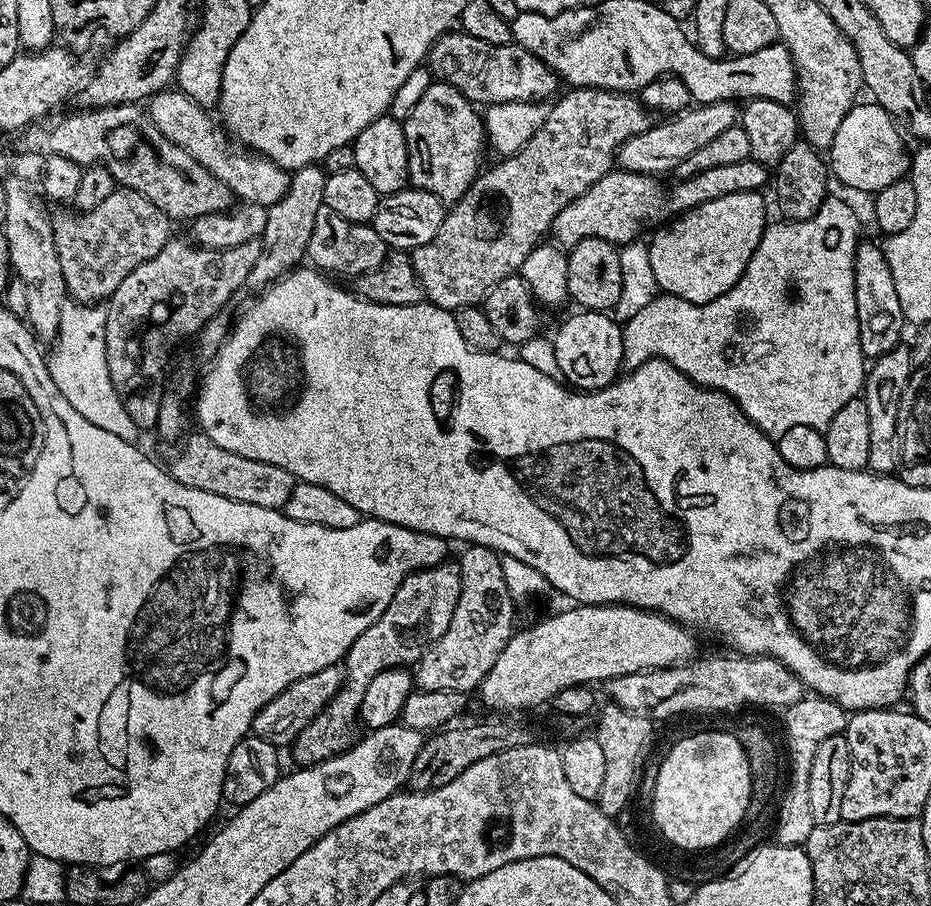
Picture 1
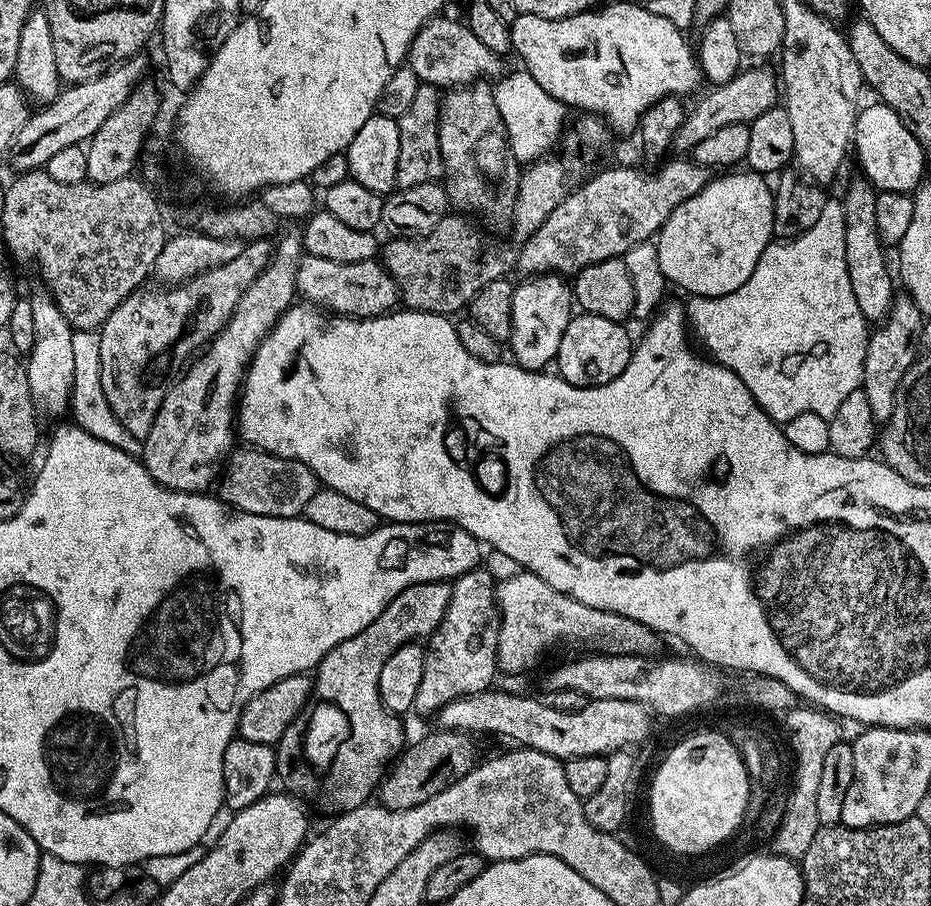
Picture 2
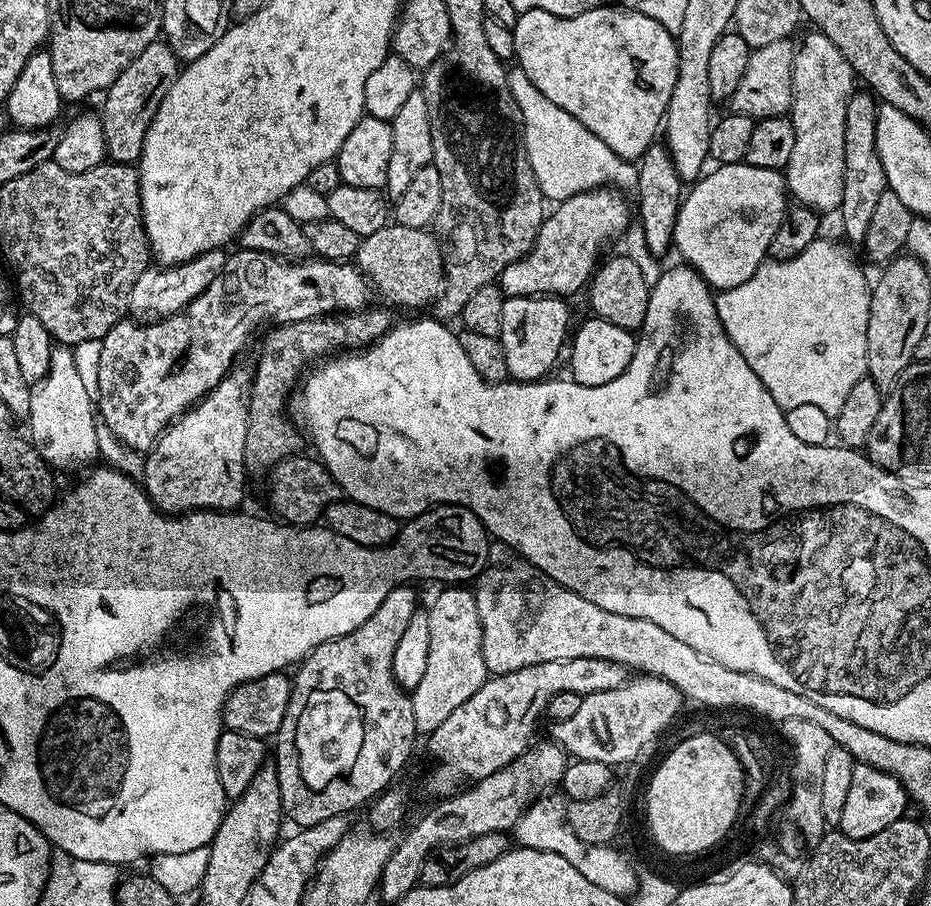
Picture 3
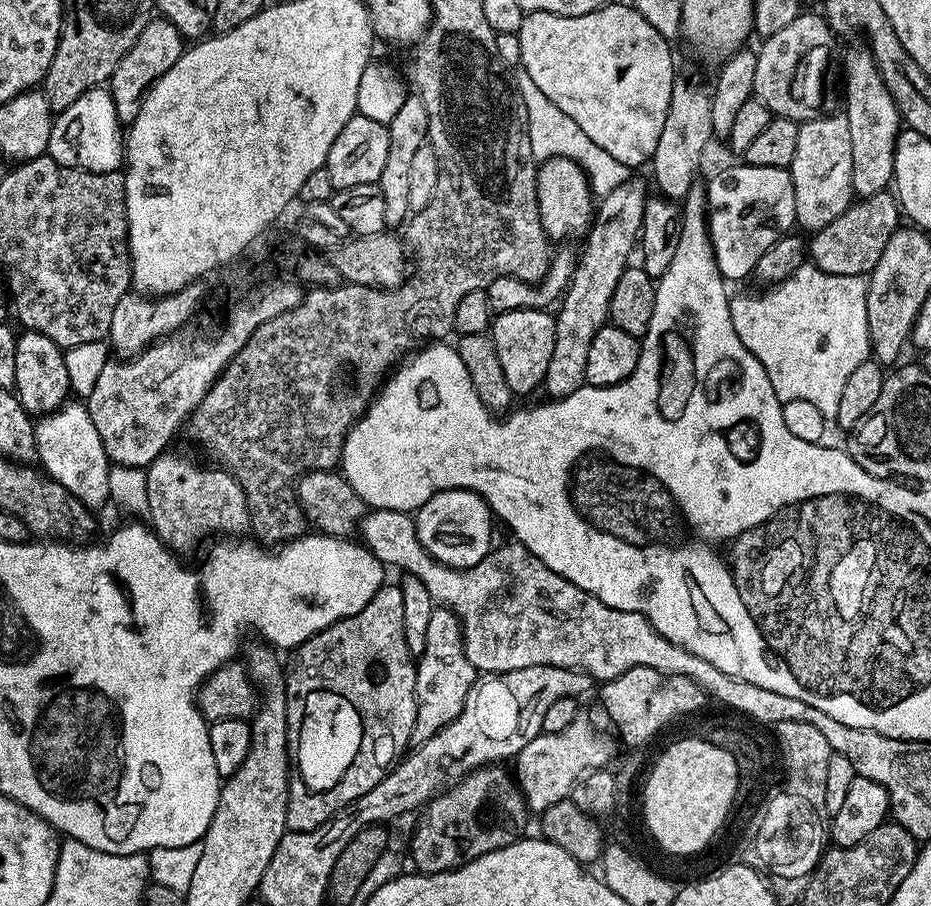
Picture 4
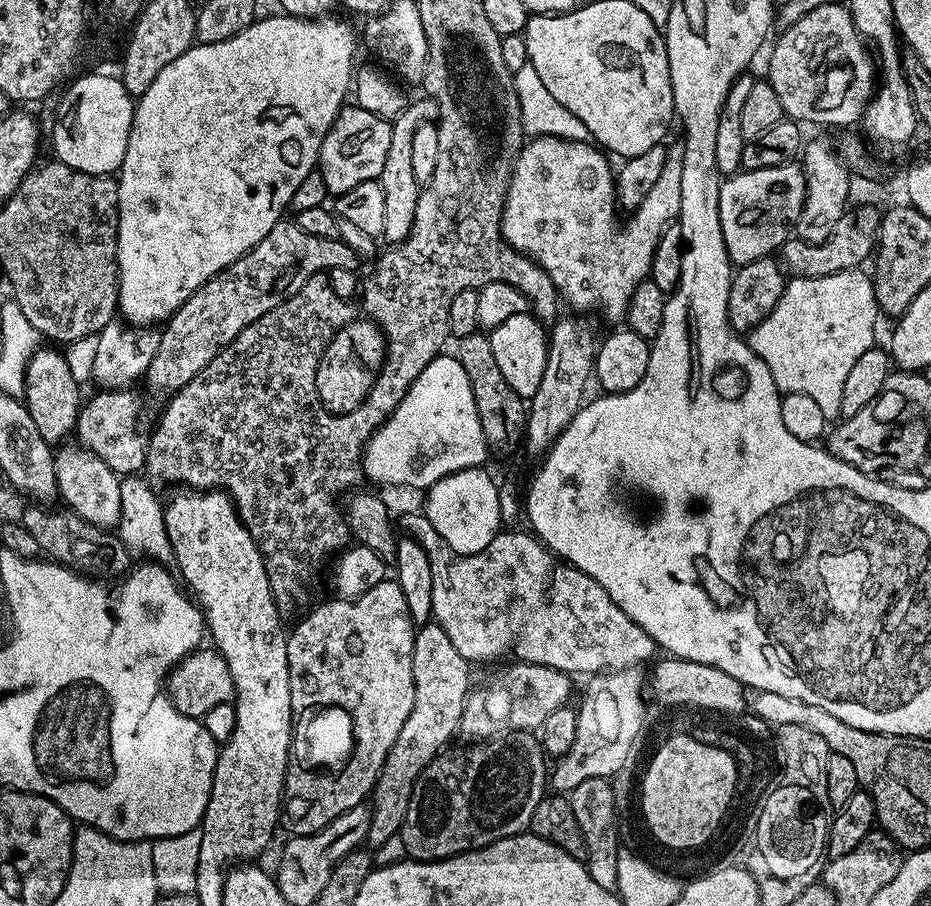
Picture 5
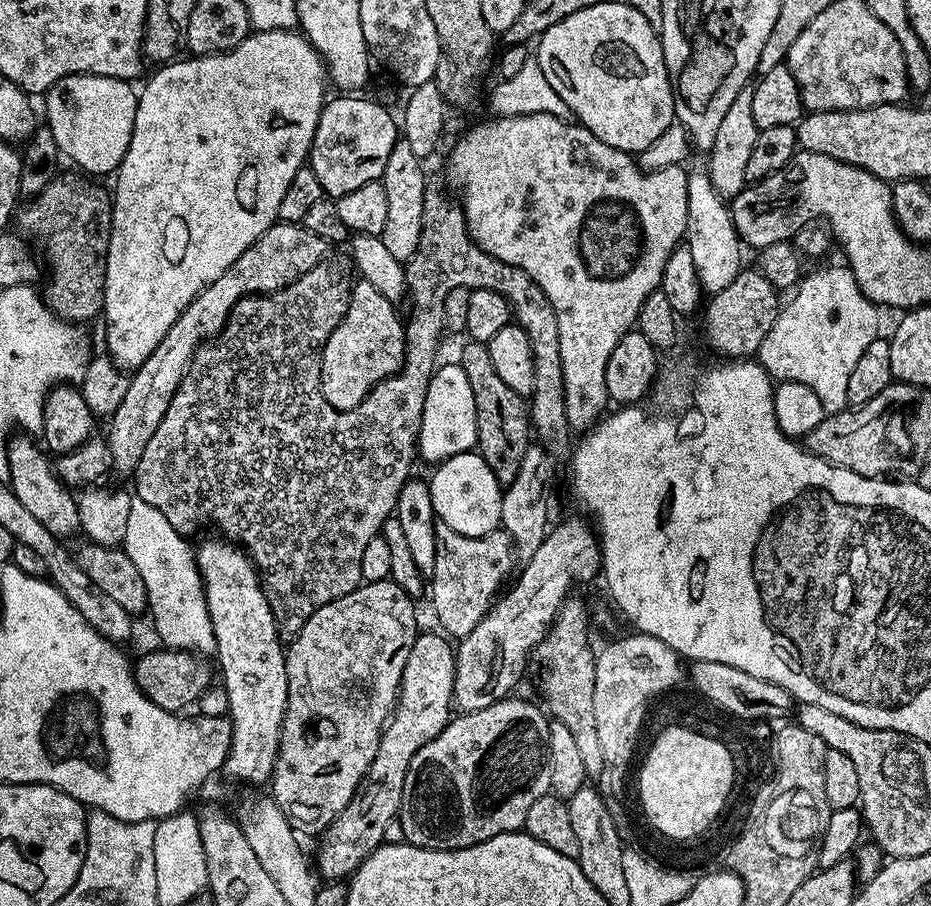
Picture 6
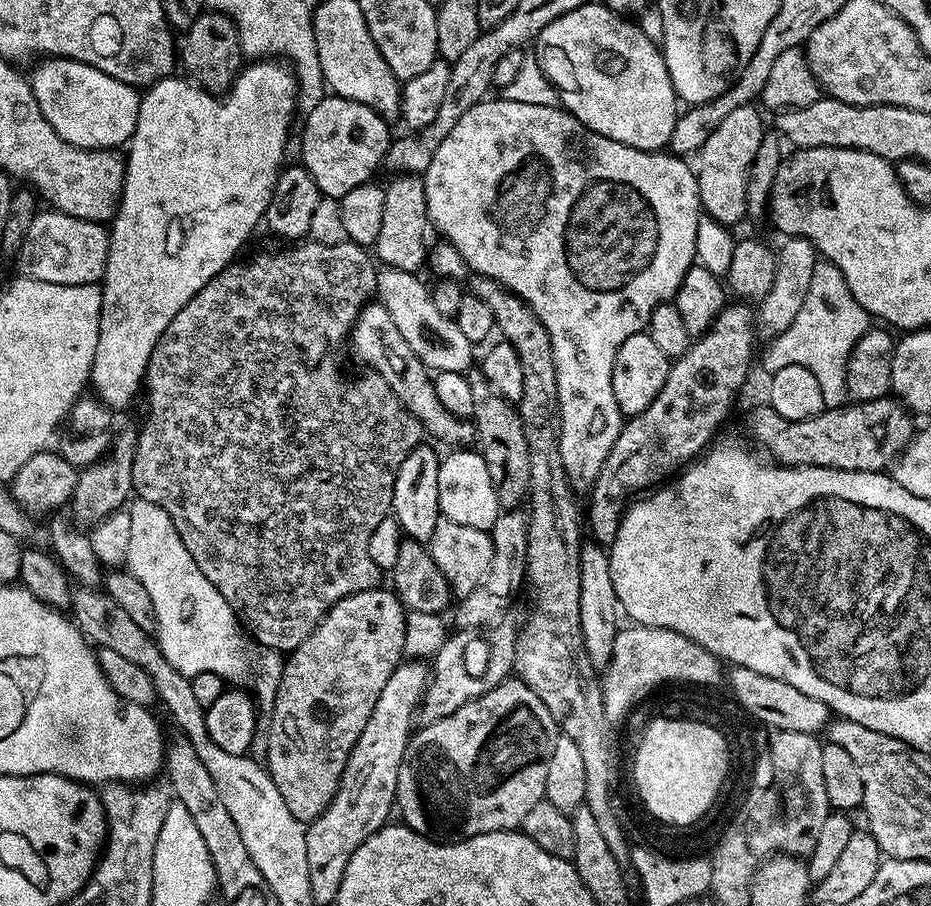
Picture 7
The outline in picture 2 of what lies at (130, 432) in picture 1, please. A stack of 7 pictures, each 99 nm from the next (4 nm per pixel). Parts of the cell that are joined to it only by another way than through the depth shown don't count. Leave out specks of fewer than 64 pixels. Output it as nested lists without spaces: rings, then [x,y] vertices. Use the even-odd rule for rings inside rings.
[[[74,331],[74,380],[71,391],[70,414],[75,423],[80,425],[86,434],[94,434],[102,442],[110,442],[110,446],[118,446],[126,454],[137,458],[144,455],[144,441],[134,438],[118,418],[114,418],[114,410],[110,410],[110,402],[106,402],[106,393],[102,391],[101,340],[95,331]]]

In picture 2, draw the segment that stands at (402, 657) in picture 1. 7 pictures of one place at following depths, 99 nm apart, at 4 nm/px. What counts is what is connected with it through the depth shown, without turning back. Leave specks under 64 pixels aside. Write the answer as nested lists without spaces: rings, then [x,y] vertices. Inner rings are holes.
[[[443,580],[411,584],[402,594],[398,594],[354,638],[346,638],[346,642],[338,642],[334,650],[330,650],[321,658],[314,669],[312,681],[312,694],[308,704],[286,726],[286,734],[275,744],[276,749],[276,775],[279,783],[284,783],[289,793],[300,798],[316,796],[321,792],[320,800],[332,811],[332,814],[349,812],[351,808],[359,808],[373,795],[374,789],[379,785],[382,776],[380,764],[391,761],[400,755],[405,747],[404,728],[400,725],[401,717],[395,712],[388,712],[382,706],[380,697],[376,694],[378,674],[382,674],[382,666],[398,646],[406,646],[413,642],[423,641],[431,636],[432,631],[442,622],[442,614],[446,614],[446,606],[450,602],[452,593],[451,583]]]

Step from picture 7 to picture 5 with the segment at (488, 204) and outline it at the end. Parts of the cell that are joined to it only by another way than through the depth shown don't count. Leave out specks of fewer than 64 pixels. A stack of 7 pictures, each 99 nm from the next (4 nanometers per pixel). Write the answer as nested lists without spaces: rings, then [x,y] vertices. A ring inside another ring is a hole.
[[[533,136],[520,149],[520,157],[510,178],[508,193],[504,199],[504,213],[500,229],[504,241],[514,250],[529,256],[550,274],[560,299],[580,314],[601,312],[608,320],[623,321],[628,315],[628,303],[636,287],[649,279],[654,250],[668,225],[679,217],[682,202],[682,154],[683,147],[668,148],[666,166],[658,182],[654,182],[650,194],[642,198],[637,208],[631,209],[628,221],[620,225],[616,221],[618,201],[614,168],[608,165],[609,157],[595,143],[588,140],[567,140],[557,136]]]

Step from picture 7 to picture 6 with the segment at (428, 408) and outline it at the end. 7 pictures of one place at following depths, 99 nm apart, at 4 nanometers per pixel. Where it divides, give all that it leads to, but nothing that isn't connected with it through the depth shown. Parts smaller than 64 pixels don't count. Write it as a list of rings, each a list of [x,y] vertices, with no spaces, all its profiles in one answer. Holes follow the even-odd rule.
[[[363,278],[351,285],[349,293],[345,316],[320,355],[320,394],[340,412],[360,405],[380,379],[396,375],[405,360],[405,323],[399,318],[395,303]]]

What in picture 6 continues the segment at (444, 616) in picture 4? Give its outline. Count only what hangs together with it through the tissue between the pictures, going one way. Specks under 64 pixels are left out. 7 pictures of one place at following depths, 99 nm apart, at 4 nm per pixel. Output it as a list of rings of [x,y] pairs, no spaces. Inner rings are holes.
[[[421,631],[410,650],[410,658],[406,658],[406,670],[402,670],[400,696],[396,699],[396,708],[384,726],[384,732],[378,742],[378,752],[374,754],[374,762],[370,762],[367,777],[356,796],[330,822],[330,826],[319,833],[320,849],[314,856],[314,868],[319,879],[324,882],[344,882],[356,871],[357,866],[372,853],[375,848],[385,843],[388,827],[393,827],[394,821],[400,815],[402,802],[402,786],[406,786],[406,770],[410,770],[410,758],[426,746],[448,724],[453,715],[454,666],[456,665],[456,650],[453,641],[447,635],[436,632]]]

